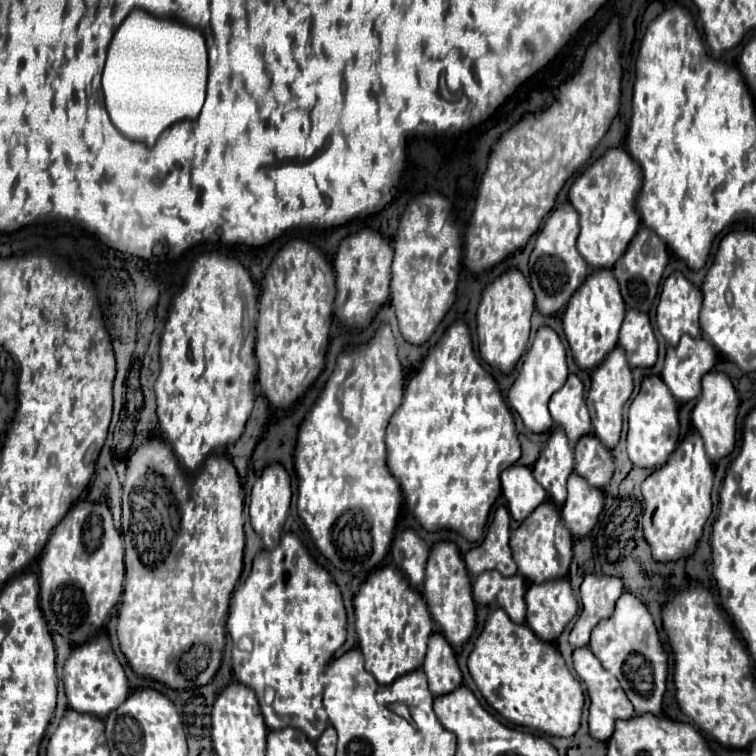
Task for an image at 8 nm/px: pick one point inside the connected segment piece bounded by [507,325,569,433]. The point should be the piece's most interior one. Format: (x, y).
(544, 370)

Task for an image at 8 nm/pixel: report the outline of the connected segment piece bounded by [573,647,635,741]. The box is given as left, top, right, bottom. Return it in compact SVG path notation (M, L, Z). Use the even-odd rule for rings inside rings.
M581 647L573 651L573 667L577 671L577 675L581 677L581 681L587 685L587 693L591 699L591 707L589 707L589 733L591 737L599 739L599 741L607 741L613 735L613 725L617 719L629 719L635 715L635 709L631 705L631 701L625 697L625 691L621 689L617 677L613 677L613 673L609 673L601 661L597 661L597 657L593 655L593 651L589 647Z

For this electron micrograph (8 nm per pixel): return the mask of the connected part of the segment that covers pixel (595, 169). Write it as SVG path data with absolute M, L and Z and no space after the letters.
M621 145L611 147L573 181L569 201L581 215L581 235L577 239L577 247L591 267L613 267L627 249L629 241L635 237L641 225L641 217L637 217L635 209L637 189L641 189L641 169L637 169L637 161L633 161Z

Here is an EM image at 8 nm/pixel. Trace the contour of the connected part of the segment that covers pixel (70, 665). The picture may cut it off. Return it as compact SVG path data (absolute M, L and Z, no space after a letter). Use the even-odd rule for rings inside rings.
M99 635L95 641L87 641L73 649L73 653L63 665L63 683L71 709L79 713L91 713L101 719L105 719L113 709L117 709L117 705L121 705L129 695L127 675L107 635Z

